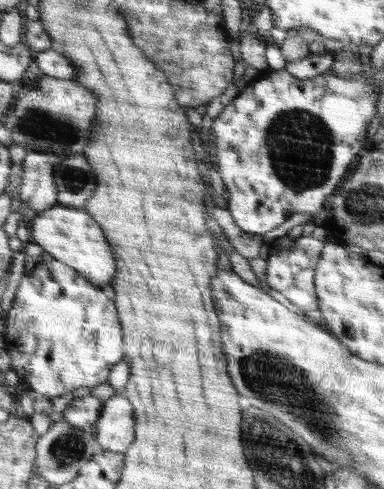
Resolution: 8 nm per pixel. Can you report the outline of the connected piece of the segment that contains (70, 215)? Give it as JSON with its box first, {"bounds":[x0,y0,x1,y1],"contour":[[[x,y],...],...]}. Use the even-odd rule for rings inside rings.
{"bounds":[32,204,116,286],"contour":[[[57,204],[38,213],[32,220],[32,239],[50,253],[54,260],[64,262],[93,285],[112,286],[116,278],[116,258],[112,257],[110,244],[104,236],[104,230],[82,208],[72,208]]]}

